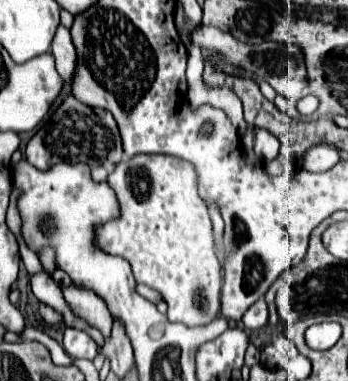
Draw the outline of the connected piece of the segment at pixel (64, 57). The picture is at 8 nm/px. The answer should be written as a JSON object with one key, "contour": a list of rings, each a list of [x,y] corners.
{"contour":[[[59,25],[59,29],[57,29],[57,35],[51,43],[51,53],[55,57],[57,71],[63,77],[63,81],[71,83],[73,73],[77,69],[77,49],[73,45],[73,39],[69,37],[69,31],[63,25]]]}

